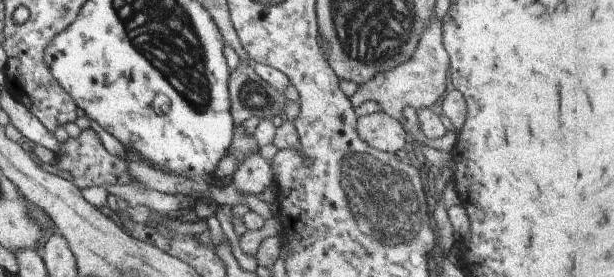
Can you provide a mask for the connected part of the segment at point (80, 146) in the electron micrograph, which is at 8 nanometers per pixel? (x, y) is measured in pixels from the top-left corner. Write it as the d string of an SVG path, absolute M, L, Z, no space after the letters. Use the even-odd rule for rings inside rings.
M82 129L76 138L68 137L64 142L59 143L57 156L57 168L63 169L72 176L72 182L80 189L82 187L106 187L119 184L138 184L127 171L129 160L138 160L138 156L128 156L119 158L116 155L109 154L100 139L92 129Z

